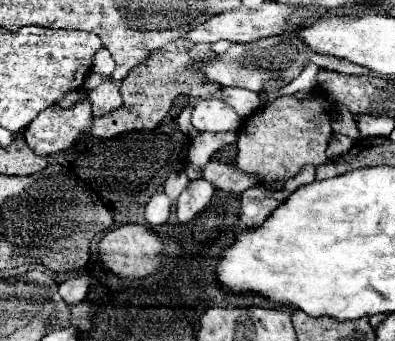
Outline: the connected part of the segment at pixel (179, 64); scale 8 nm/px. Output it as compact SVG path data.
M194 44L190 48L176 48L166 46L152 54L142 66L132 70L120 86L122 92L122 106L102 118L94 118L94 126L90 134L98 138L114 138L122 132L132 130L154 130L168 114L172 102L176 96L192 96L192 98L212 98L220 86L208 82L204 74L198 74L198 70L192 70L194 62L208 62L208 58L214 58L216 52L212 50L212 44Z

